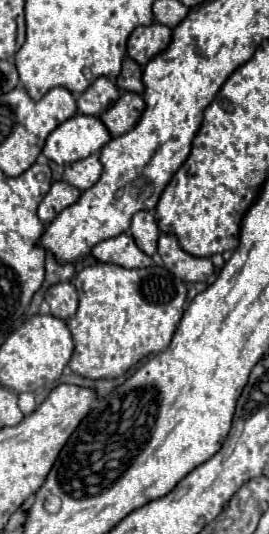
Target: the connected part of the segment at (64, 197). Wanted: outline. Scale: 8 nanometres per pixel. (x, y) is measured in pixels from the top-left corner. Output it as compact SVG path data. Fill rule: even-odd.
M64 181L52 183L48 195L42 199L42 203L38 207L40 221L52 223L60 211L64 211L66 207L74 205L78 199L80 199L80 191L76 187L64 183Z

